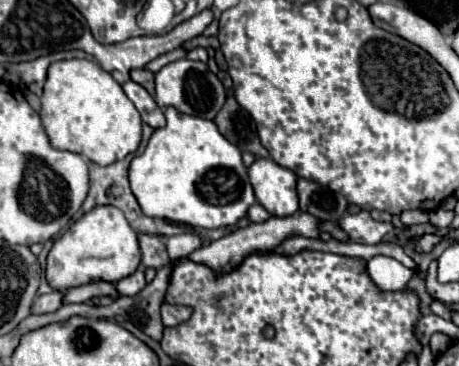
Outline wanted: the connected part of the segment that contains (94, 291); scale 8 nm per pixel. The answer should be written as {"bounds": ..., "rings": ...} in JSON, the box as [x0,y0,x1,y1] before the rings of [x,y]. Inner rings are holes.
{"bounds":[63,281,117,303],"rings":[[[97,281],[97,283],[87,283],[81,287],[73,287],[63,291],[63,303],[85,303],[93,297],[101,297],[101,295],[109,295],[109,297],[117,297],[117,291],[111,283],[105,281]]]}

